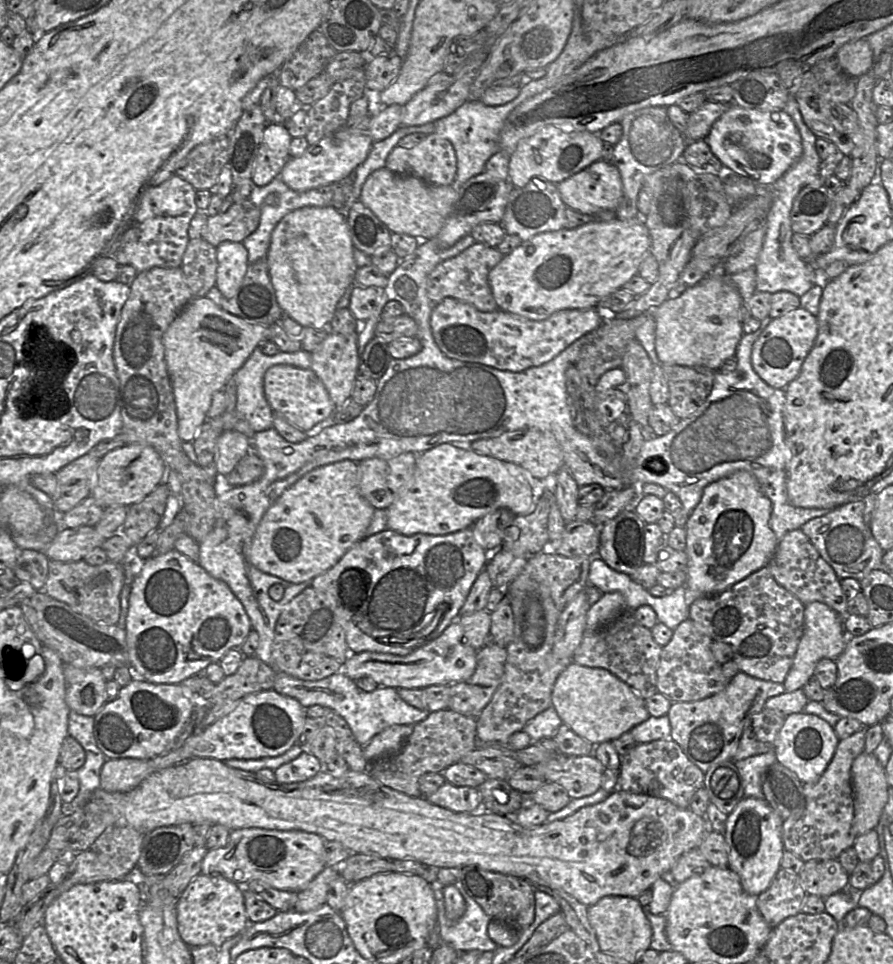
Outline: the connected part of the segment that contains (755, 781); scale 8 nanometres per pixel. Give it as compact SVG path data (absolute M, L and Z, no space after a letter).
M775 749L735 761L744 782L744 798L763 798L763 774L776 761Z

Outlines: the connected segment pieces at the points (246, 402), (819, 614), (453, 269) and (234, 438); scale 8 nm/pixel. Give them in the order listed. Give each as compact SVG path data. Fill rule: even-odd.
M257 346L246 362L233 374L233 380L236 383L236 413L248 422L255 432L262 432L273 427L274 411L269 405L264 394L264 375L273 365L287 364L302 369L310 369L312 364L312 355L301 349L296 352L279 351L276 355L265 355Z
M811 602L804 608L804 628L800 638L793 664L783 682L785 692L801 689L811 678L817 663L823 659L837 659L846 647L846 630L843 617L821 602Z
M474 243L459 255L449 258L438 264L429 274L427 280L427 294L434 304L440 303L445 298L453 298L470 304L481 312L495 312L499 310L492 295L488 275L503 259L504 255L482 243Z
M224 431L215 446L215 463L218 473L227 476L237 463L251 450L251 441L237 431Z

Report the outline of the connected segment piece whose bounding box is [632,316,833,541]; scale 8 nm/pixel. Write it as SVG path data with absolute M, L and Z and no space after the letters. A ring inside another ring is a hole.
M769 316L761 320L760 327L753 333L743 334L737 350L737 367L730 373L715 371L713 387L704 404L690 417L680 420L669 433L644 442L632 470L632 484L638 487L652 483L673 492L681 501L682 507L691 514L700 503L704 488L721 478L737 471L751 473L758 481L761 491L771 501L772 513L770 528L778 541L792 530L800 529L809 520L828 514L833 509L801 508L790 504L786 488L787 445L783 422L783 408L786 400L785 389L776 389L765 383L754 371L751 354L754 342L772 321Z

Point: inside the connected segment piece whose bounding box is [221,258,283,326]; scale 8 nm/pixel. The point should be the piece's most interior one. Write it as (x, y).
(255, 302)

